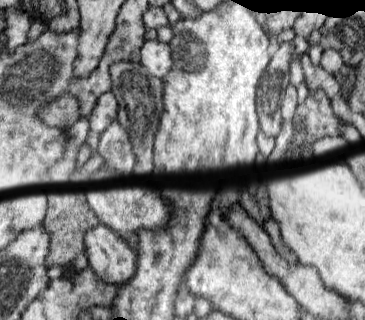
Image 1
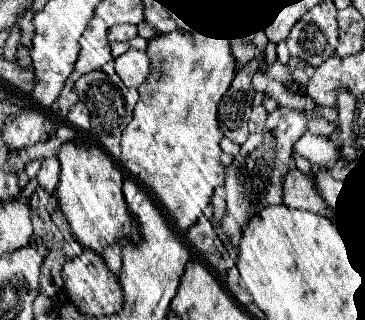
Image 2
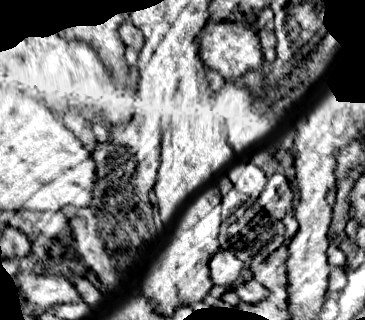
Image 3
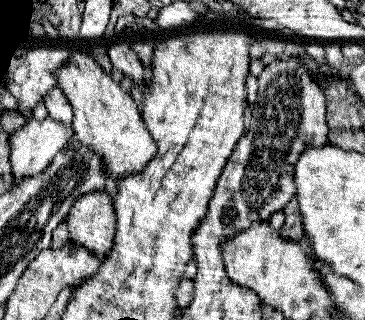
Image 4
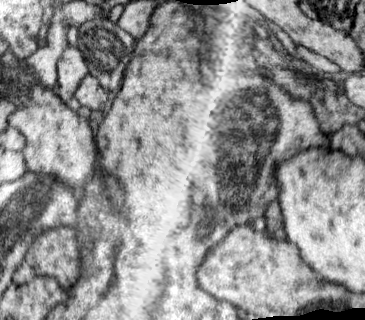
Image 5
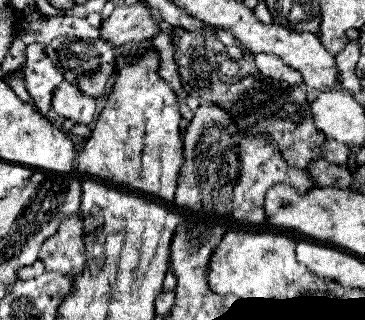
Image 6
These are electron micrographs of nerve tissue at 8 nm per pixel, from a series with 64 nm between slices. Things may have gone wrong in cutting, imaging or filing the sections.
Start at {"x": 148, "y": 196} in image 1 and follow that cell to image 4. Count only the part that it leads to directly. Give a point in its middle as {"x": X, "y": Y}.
{"x": 107, "y": 119}

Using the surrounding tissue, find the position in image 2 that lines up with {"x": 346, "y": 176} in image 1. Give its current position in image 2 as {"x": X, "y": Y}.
{"x": 320, "y": 217}

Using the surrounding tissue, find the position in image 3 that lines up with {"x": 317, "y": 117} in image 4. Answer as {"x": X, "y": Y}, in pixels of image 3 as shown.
{"x": 77, "y": 230}

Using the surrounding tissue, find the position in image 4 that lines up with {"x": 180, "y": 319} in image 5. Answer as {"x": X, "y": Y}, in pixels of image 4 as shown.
{"x": 214, "y": 317}

